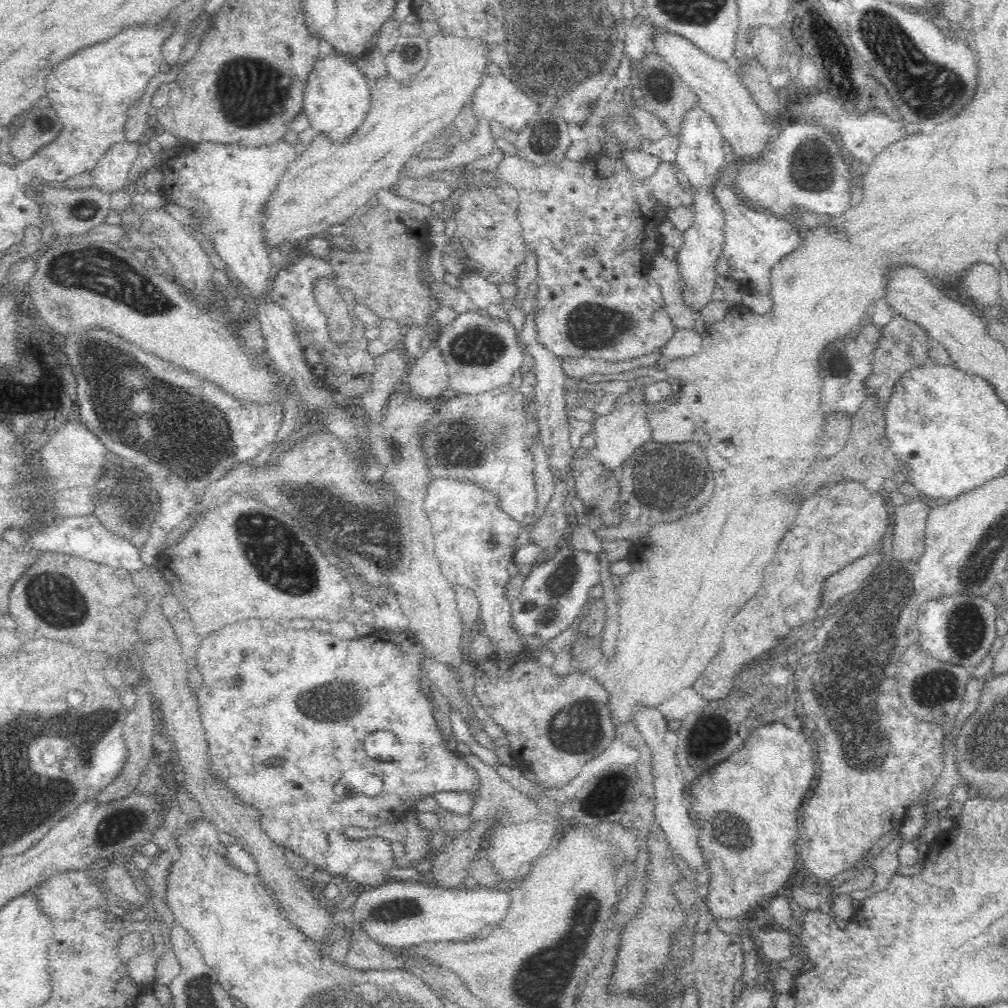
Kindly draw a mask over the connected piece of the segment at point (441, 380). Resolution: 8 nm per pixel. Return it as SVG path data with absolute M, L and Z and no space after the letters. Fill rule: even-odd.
M431 345L421 350L420 358L409 366L402 386L417 398L440 398L450 380L440 348Z

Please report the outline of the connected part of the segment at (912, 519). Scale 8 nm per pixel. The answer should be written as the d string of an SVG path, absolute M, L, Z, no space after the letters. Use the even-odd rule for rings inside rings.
M924 498L891 507L893 548L889 560L904 563L918 562L922 558L925 528L931 509L932 503Z

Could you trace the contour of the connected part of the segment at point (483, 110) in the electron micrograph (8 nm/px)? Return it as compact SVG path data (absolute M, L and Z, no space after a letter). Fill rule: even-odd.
M486 76L476 90L472 112L476 118L496 120L512 132L520 132L542 110L534 99L522 94L504 76Z

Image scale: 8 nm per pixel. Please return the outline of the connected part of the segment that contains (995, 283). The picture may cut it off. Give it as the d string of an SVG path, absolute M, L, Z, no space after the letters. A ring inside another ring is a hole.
M976 263L958 281L958 288L968 292L968 295L973 298L976 305L982 304L984 308L994 306L998 304L1000 298L998 294L998 290L1001 288L999 272L992 264Z

